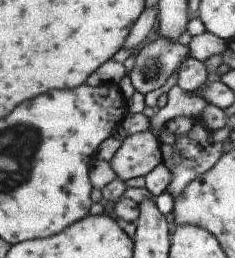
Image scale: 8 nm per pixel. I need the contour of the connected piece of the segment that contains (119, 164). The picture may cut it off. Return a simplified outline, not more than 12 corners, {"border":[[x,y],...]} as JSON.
{"border":[[155,131],[124,137],[108,163],[124,182],[160,163]]}

